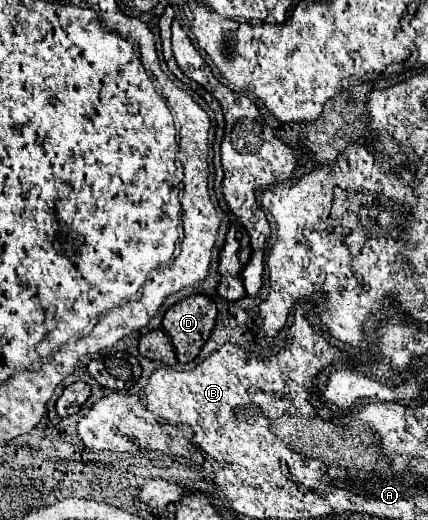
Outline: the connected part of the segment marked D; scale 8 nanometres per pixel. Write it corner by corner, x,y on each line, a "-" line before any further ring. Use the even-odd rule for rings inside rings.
186,298
174,304
162,318
162,330
172,340
180,364
192,362
208,340
216,320
212,298

